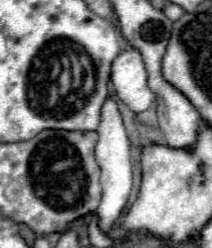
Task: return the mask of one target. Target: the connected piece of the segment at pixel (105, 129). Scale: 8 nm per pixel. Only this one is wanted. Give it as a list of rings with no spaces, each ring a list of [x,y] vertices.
[[[108,97],[104,107],[102,107],[102,121],[100,121],[100,127],[96,131],[100,135],[98,145],[96,145],[96,159],[98,159],[98,165],[102,169],[102,189],[104,189],[100,207],[96,209],[96,215],[100,217],[100,229],[110,231],[114,227],[114,223],[118,221],[118,217],[122,215],[122,211],[126,207],[126,201],[128,201],[128,195],[130,195],[130,189],[132,189],[130,141],[126,137],[122,117],[120,117],[118,107],[116,107],[112,97]]]

